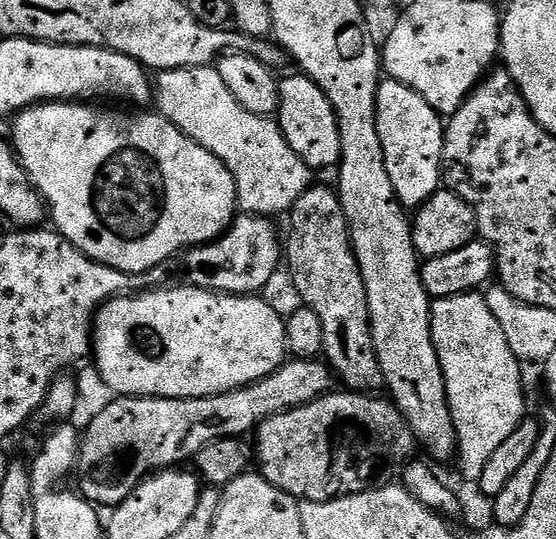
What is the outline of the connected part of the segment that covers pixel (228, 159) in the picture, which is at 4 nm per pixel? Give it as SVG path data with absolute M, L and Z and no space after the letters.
M182 67L158 72L153 87L153 103L158 114L181 129L197 145L222 161L233 173L235 197L240 212L250 216L274 217L290 212L291 206L312 182L311 168L289 149L283 131L274 118L249 113L229 93L218 70L209 67Z

